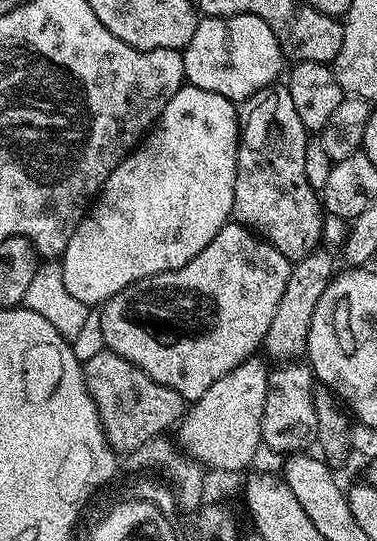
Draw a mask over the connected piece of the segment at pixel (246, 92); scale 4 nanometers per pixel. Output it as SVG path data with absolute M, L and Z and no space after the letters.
M206 16L198 19L191 42L183 49L185 79L199 90L223 94L234 102L250 100L259 90L278 79L283 65L281 47L263 18L242 16Z

